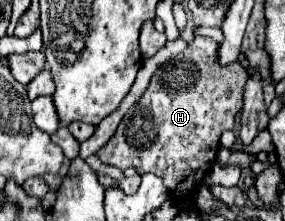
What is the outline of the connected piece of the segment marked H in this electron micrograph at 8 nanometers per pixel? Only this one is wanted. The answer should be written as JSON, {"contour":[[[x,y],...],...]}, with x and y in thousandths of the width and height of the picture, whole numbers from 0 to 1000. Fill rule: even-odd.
{"contour":[[[695,163],[660,190],[646,235],[589,262],[540,326],[491,452],[435,516],[407,606],[344,688],[344,715],[421,769],[477,760],[484,787],[533,778],[575,814],[604,896],[660,896],[660,869],[688,860],[695,814],[716,805],[758,724],[772,606],[821,579],[870,362],[849,290],[779,308],[758,271],[758,226],[765,190]]]}

